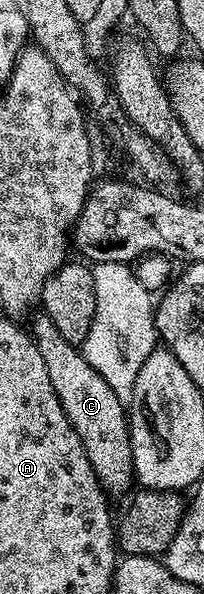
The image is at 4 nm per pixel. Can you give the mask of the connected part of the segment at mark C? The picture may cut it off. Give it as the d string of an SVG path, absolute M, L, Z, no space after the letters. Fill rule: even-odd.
M38 313L38 316L28 323L28 330L34 337L36 349L40 349L40 357L44 357L52 389L56 389L56 397L68 421L76 429L84 445L84 453L88 453L88 461L92 461L96 477L107 492L128 490L135 478L130 424L123 400L118 399L116 393L112 393L108 381L104 381L104 377L100 377L100 373L96 373L96 369L88 365L81 350L75 344L64 341L60 329L52 325L45 313Z

